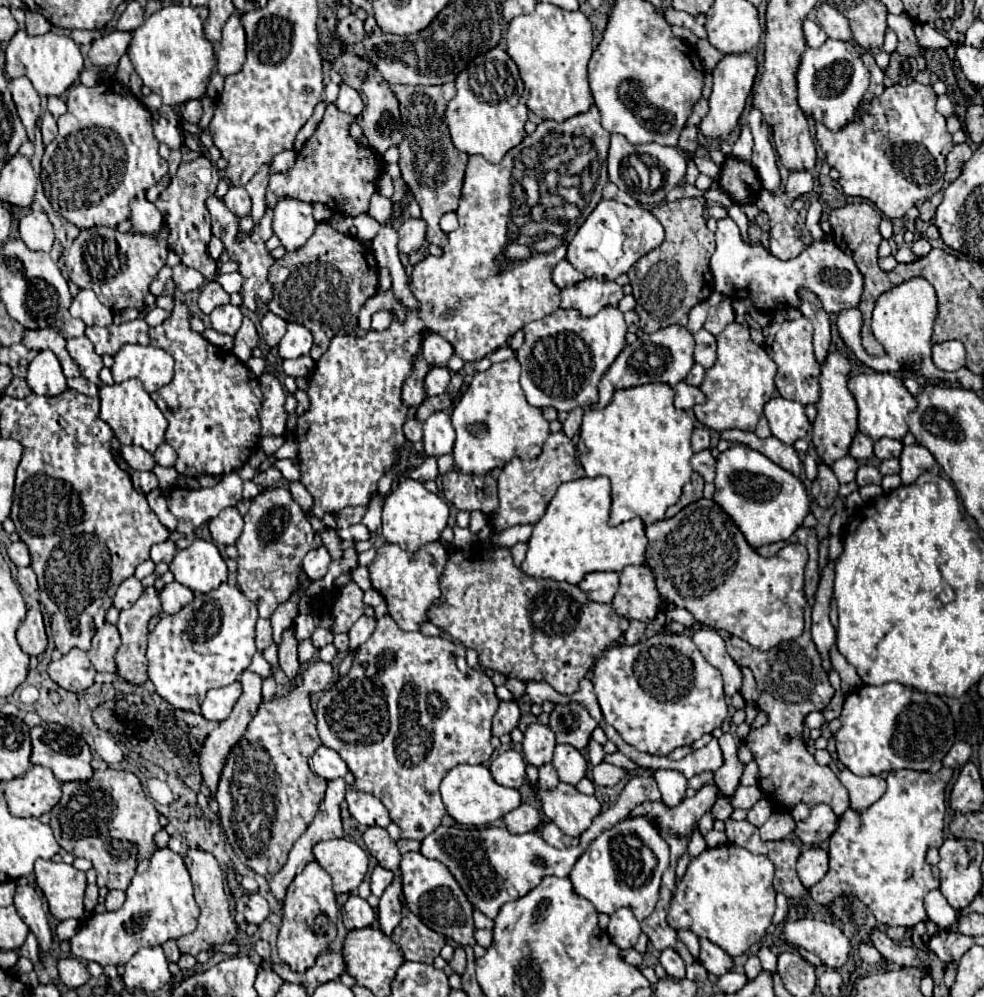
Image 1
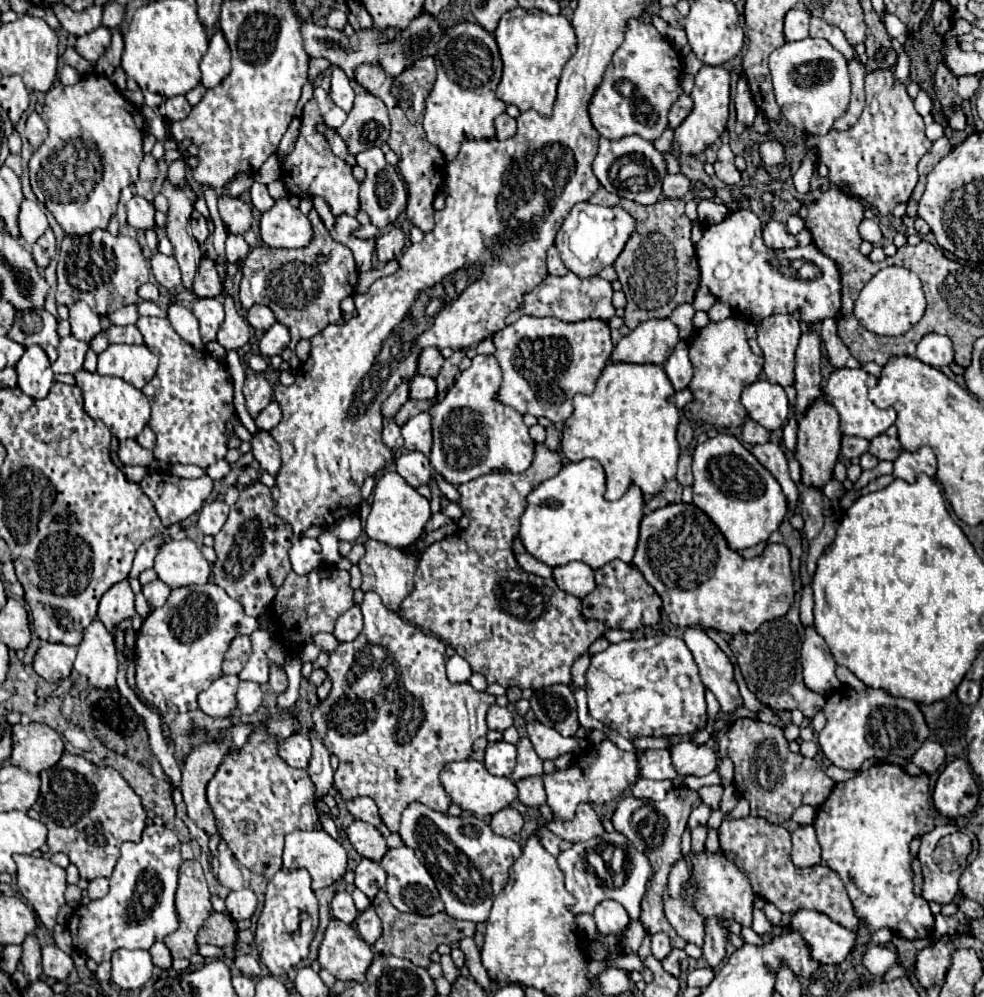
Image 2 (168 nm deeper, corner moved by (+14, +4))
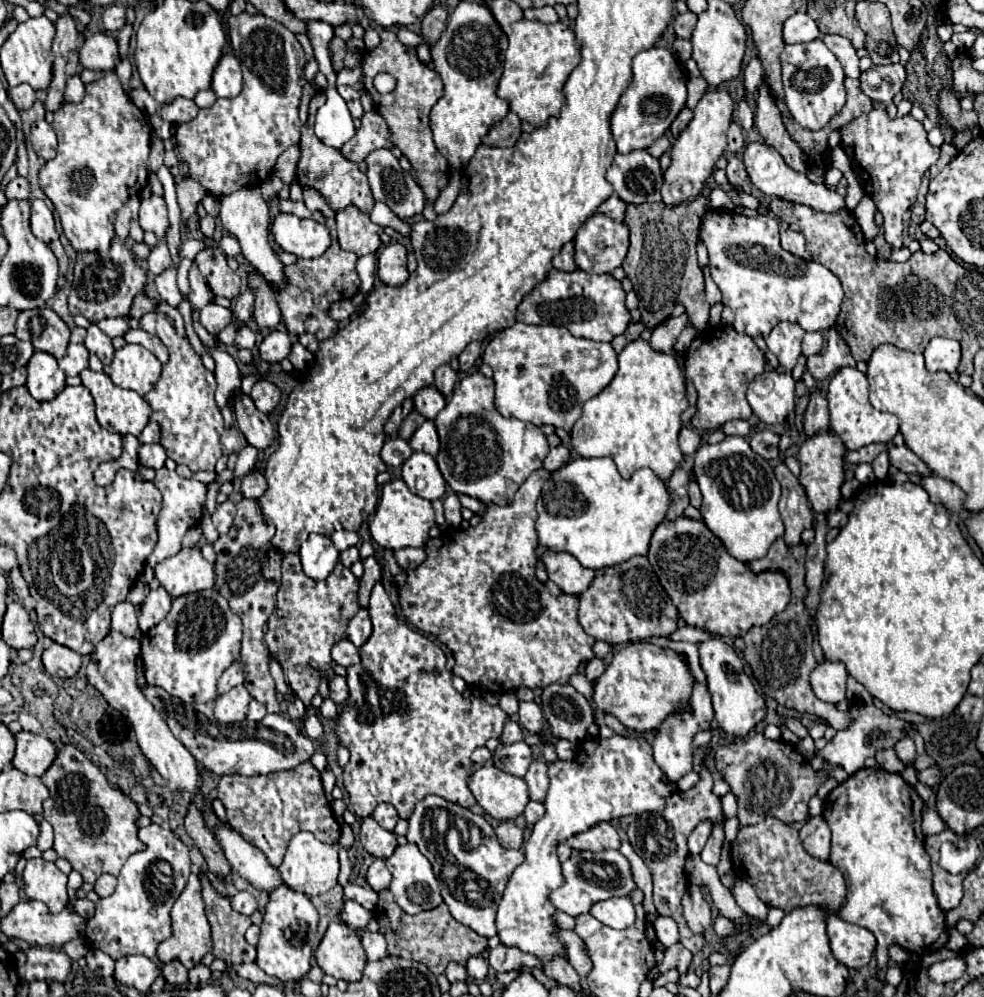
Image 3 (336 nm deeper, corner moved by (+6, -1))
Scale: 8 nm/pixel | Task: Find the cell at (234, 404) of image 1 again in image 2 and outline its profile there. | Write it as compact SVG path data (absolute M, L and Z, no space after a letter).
M140 318L136 322L136 328L144 336L144 344L150 348L160 358L158 370L154 378L142 388L146 398L150 400L152 406L152 416L148 426L156 434L156 450L154 458L166 464L196 464L200 468L208 468L210 464L222 460L228 452L228 428L226 424L236 420L236 410L234 410L234 386L232 386L232 376L228 372L228 366L224 360L214 358L208 350L198 350L190 346L186 340L178 336L178 332L172 328L170 320L166 318Z

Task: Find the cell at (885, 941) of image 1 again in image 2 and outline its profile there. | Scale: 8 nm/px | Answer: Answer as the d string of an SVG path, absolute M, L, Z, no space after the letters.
M724 818L718 828L720 848L722 852L736 862L742 870L748 872L752 888L758 896L772 902L780 912L794 914L798 910L816 910L826 914L830 920L838 922L840 926L858 932L860 920L856 918L854 906L846 894L846 888L838 874L826 866L812 866L812 868L794 868L790 862L790 832L782 826L770 824L764 818Z

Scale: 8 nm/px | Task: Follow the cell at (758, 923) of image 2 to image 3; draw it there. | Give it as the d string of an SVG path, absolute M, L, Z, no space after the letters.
M734 879L734 885L732 885L732 895L736 899L736 903L754 919L760 919L760 923L766 923L762 919L766 919L766 913L768 913L768 907L758 899L754 887L744 881L744 879Z

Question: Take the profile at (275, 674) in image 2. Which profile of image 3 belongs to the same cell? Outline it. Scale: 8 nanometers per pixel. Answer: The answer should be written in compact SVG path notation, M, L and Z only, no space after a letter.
M294 695L292 699L286 699L288 701L288 715L290 715L290 719L292 720L300 720L303 719L304 715L306 715L306 707L303 702Z

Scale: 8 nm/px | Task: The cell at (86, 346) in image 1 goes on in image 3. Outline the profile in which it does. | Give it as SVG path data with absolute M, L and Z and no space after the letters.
M68 343L66 355L58 361L66 375L80 375L88 367L88 349L82 343Z

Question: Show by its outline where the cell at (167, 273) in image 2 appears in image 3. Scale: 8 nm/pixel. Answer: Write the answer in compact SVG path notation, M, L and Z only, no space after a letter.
M158 243L156 247L152 247L152 253L148 255L148 269L154 273L154 275L158 275L158 273L162 273L164 269L168 269L170 267L170 253L168 253L168 247L166 247L166 243Z

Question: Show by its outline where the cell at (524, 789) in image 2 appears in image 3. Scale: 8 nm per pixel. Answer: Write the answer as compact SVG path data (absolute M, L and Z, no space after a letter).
M530 801L530 803L526 805L524 817L526 817L526 823L528 823L528 825L534 825L538 819L542 819L542 817L544 817L544 803Z

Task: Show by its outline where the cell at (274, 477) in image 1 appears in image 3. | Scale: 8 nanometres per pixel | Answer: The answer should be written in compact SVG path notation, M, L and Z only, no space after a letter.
M250 471L248 475L244 475L242 479L242 497L244 499L260 499L266 491L266 479L260 471Z

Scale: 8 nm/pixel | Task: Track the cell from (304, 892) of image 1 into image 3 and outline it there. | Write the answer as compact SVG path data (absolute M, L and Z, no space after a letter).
M280 885L276 891L270 893L264 921L260 925L260 941L256 945L258 949L258 967L280 981L298 981L310 971L310 959L312 959L312 945L316 941L316 925L318 925L318 911L312 905L312 901L298 891L292 891L286 885Z

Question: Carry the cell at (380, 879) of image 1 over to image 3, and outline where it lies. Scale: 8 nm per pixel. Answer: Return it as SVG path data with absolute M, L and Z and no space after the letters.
M374 859L374 863L366 871L366 881L374 891L384 891L390 885L390 871L384 859Z

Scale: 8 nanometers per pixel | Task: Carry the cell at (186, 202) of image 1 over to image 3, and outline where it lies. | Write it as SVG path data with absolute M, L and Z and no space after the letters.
M196 263L190 269L190 293L188 293L188 299L190 299L190 305L192 305L194 311L202 309L202 307L206 307L208 303L214 301L214 293L208 287L208 283L204 281L204 277L200 275L200 271L196 271Z

